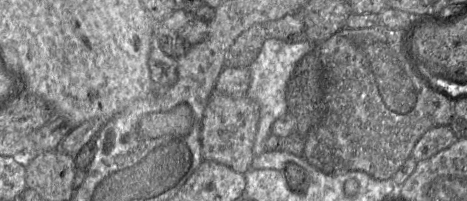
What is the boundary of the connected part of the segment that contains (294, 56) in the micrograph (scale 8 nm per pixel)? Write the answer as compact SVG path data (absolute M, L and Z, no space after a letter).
M266 38L256 60L249 67L251 82L246 96L256 102L260 109L260 118L253 145L254 156L265 152L265 141L271 134L273 123L288 113L286 88L296 64L307 54L316 51L316 44L309 40L288 43L275 38Z

